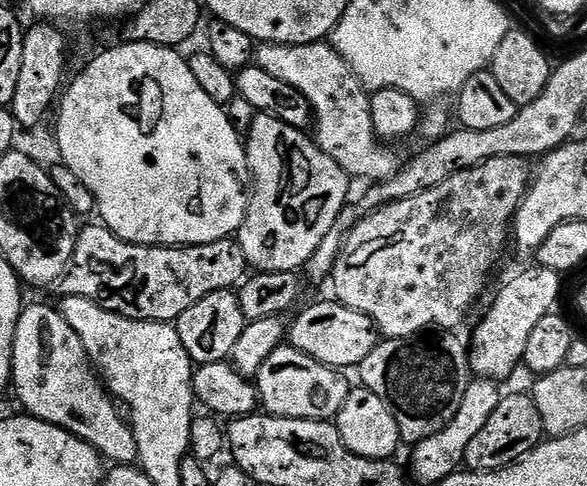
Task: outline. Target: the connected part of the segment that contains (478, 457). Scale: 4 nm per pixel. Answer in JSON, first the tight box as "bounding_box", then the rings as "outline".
{"bounding_box":[464,393,545,470],"outline":[[[505,393],[490,420],[486,420],[486,425],[478,431],[478,436],[474,436],[470,448],[466,448],[464,466],[470,470],[501,470],[526,457],[545,438],[542,416],[538,416],[538,404],[534,404],[531,393]]]}

